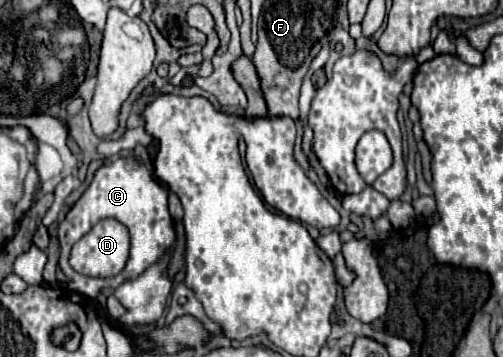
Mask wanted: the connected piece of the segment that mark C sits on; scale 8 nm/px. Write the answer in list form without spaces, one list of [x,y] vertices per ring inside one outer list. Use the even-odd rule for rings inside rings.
[[[120,157],[112,163],[104,163],[96,173],[88,189],[80,195],[80,199],[72,205],[72,209],[66,213],[64,221],[58,225],[58,241],[60,241],[60,269],[68,279],[68,289],[82,293],[86,297],[98,297],[98,293],[104,287],[116,289],[124,281],[140,277],[150,265],[158,263],[168,249],[174,247],[176,235],[174,235],[174,225],[172,217],[168,213],[168,191],[154,179],[152,171],[138,159],[126,159]],[[104,217],[114,217],[120,223],[124,223],[130,231],[130,259],[122,273],[108,277],[108,279],[94,279],[94,277],[84,277],[76,273],[68,265],[68,253],[82,235],[90,231],[90,227],[96,225],[96,221]]]

